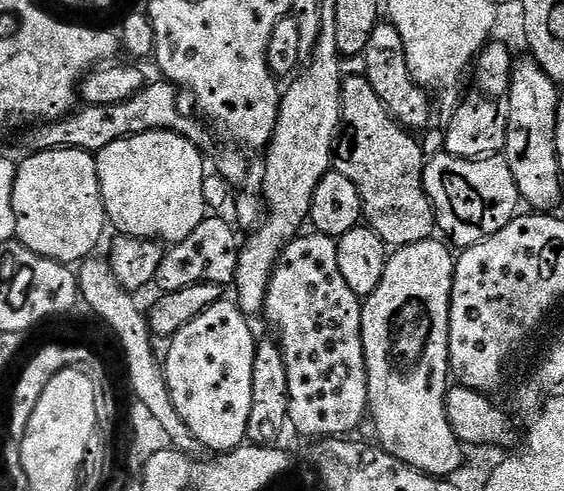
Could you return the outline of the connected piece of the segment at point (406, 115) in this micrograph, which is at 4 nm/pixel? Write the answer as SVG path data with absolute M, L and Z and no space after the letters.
M380 22L369 38L369 46L363 51L367 81L377 90L377 98L389 110L391 117L402 128L419 134L419 131L431 120L431 100L424 89L416 84L407 65L407 55L401 42L401 34L390 22Z

